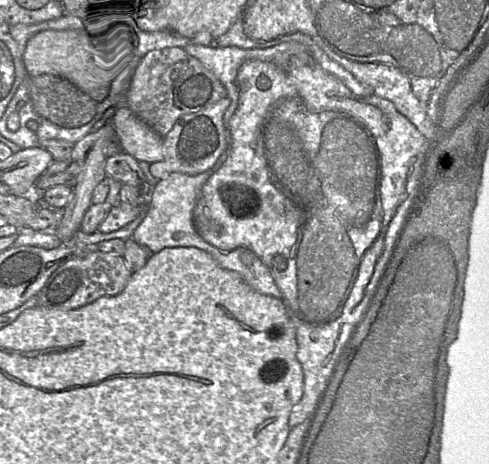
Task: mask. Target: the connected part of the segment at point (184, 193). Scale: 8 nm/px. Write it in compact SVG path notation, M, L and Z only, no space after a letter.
M289 41L282 42L267 48L259 48L259 49L242 49L238 47L218 47L218 46L203 46L200 44L189 44L185 46L185 51L198 59L206 68L214 73L214 75L220 80L227 91L227 97L231 100L231 102L236 103L236 111L233 116L228 121L228 125L226 127L227 130L227 141L228 141L228 149L223 152L221 156L218 158L214 166L200 174L197 175L188 175L181 173L171 173L163 179L158 180L158 182L154 185L151 198L145 208L144 217L141 223L134 230L131 238L140 246L148 248L150 253L160 252L164 248L172 248L172 247L195 247L200 249L206 253L208 253L220 267L225 270L236 272L254 291L272 297L276 299L282 299L287 311L290 320L293 323L295 328L295 340L297 345L297 360L299 362L301 371L302 371L302 393L297 401L297 403L292 407L291 412L288 416L288 428L289 430L293 427L299 425L300 423L306 421L307 419L311 420L313 413L316 409L317 403L321 394L324 390L324 387L327 383L327 380L334 369L341 353L346 347L357 323L362 317L365 308L375 291L378 282L380 281L382 274L386 268L386 265L390 259L392 254L392 250L398 234L405 222L408 213L410 212L413 203L416 198L419 196L420 192L420 184L422 180L422 170L424 169L424 162L426 160L427 150L429 149L429 141L427 141L419 131L403 116L401 115L392 105L391 102L385 100L383 98L377 96L357 96L351 93L338 79L324 72L316 63L310 51L303 44L299 42Z

